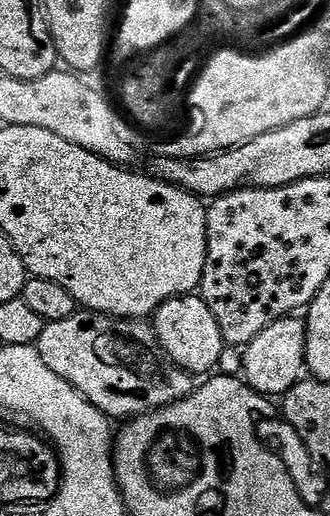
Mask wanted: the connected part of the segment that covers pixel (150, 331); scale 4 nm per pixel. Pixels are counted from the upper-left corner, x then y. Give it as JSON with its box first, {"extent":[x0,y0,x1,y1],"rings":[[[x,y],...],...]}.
{"extent":[36,311,195,419],"rings":[[[79,311],[71,319],[48,322],[36,347],[43,355],[43,363],[59,379],[67,379],[110,419],[132,419],[174,405],[195,388],[194,378],[162,351],[157,332],[145,319],[127,321],[105,313]]]}

